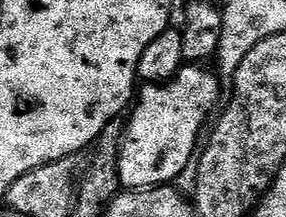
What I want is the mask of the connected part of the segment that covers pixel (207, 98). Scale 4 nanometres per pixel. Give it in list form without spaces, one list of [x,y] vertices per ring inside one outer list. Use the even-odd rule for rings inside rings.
[[[186,65],[174,79],[168,79],[166,83],[146,83],[140,88],[121,145],[119,173],[122,188],[148,189],[169,185],[183,173],[200,131],[210,122],[209,114],[218,106],[221,96],[218,76],[207,68],[205,65]]]

